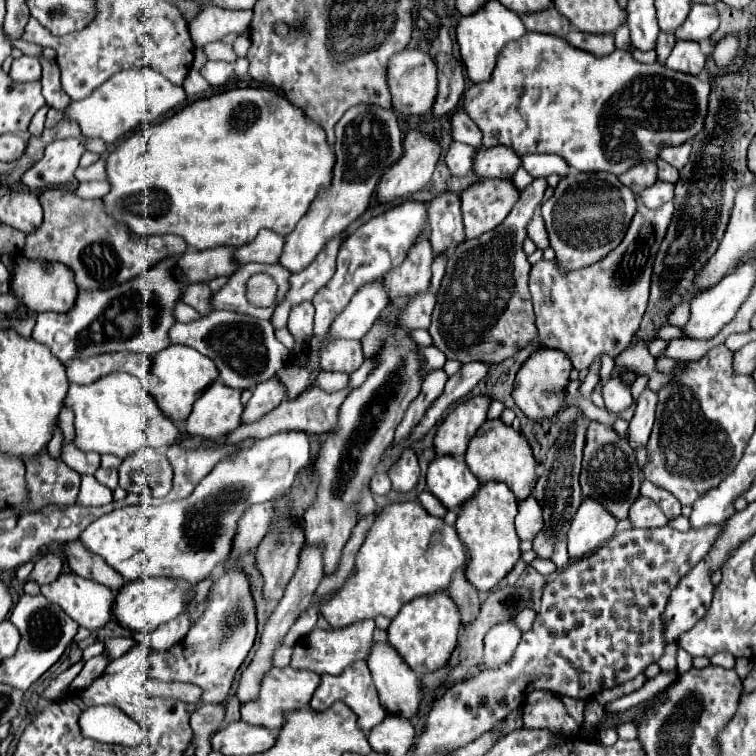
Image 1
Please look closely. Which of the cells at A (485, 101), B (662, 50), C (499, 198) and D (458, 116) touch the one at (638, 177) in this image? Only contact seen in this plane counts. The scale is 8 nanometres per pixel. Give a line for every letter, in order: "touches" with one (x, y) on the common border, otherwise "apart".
A: touches (636, 164)
B: apart
C: apart
D: apart

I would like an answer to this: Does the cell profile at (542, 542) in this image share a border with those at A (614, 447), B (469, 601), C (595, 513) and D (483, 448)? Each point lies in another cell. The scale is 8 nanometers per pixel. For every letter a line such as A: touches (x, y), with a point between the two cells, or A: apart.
A: touches (582, 460)
B: apart
C: touches (573, 518)
D: touches (535, 485)

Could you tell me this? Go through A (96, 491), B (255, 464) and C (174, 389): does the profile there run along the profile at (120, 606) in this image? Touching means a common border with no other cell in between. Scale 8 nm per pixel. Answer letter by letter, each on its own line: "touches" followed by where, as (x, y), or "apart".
A: apart
B: touches (161, 577)
C: apart

